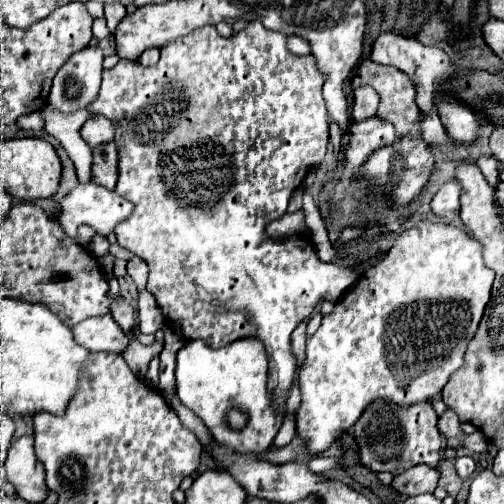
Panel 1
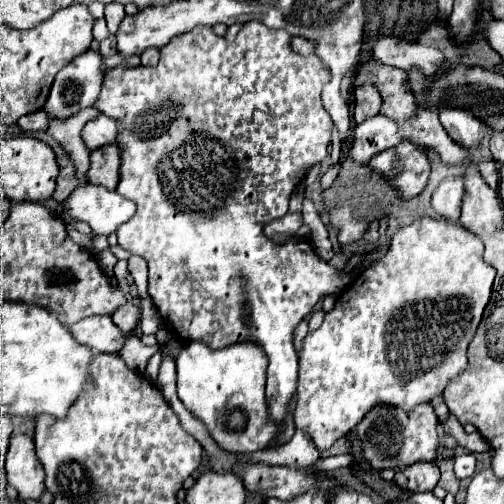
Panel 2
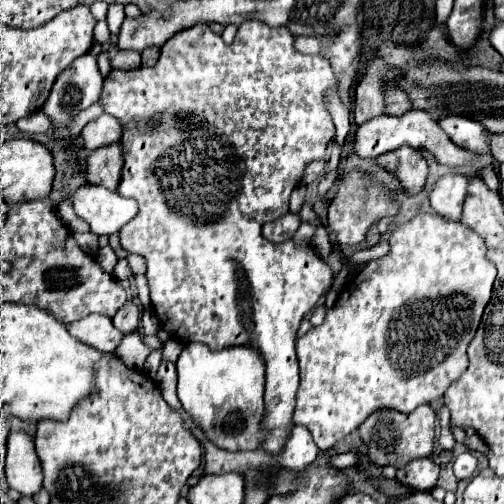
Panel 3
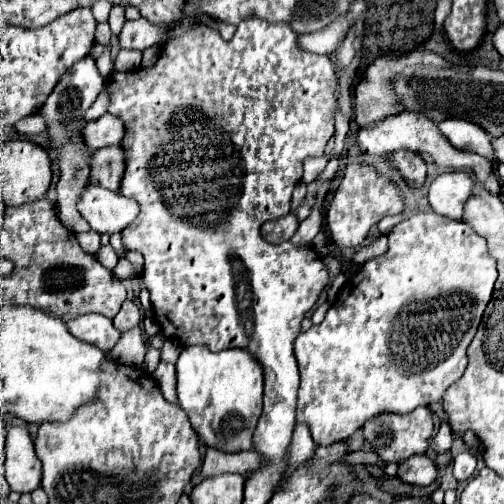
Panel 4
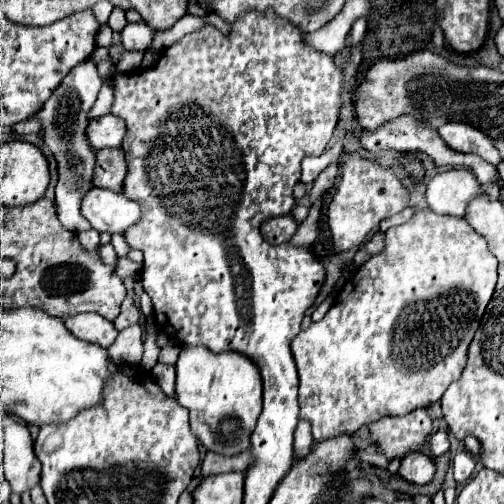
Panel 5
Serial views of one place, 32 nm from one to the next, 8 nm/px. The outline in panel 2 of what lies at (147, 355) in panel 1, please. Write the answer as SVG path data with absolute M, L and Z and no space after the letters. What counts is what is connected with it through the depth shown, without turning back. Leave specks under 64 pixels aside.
M130 334L130 336L126 336L124 348L120 348L118 354L124 358L124 362L126 362L126 366L128 366L130 370L144 374L146 362L148 362L148 358L150 358L156 350L160 350L160 348L158 348L158 346L154 346L154 348L152 348L152 346L144 346L144 344L140 342L138 334Z

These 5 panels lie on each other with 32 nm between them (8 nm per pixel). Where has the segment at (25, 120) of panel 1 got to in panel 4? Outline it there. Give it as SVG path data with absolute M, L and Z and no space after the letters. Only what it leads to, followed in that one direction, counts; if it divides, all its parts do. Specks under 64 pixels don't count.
M32 114L16 124L18 134L40 134L40 132L44 132L44 128L46 128L44 118L40 118L38 114Z

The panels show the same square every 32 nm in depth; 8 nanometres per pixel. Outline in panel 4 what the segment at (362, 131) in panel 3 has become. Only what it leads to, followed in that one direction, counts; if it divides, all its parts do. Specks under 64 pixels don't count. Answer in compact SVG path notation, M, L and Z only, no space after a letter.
M404 112L392 118L386 118L378 124L372 124L368 128L360 128L358 132L358 146L362 152L368 154L382 154L382 152L398 152L398 150L412 150L412 152L426 152L434 158L434 162L438 166L448 166L448 168L470 168L472 174L476 176L476 180L480 184L484 184L484 180L488 180L490 174L494 174L494 164L484 160L482 156L470 154L470 152L460 152L454 146L450 146L450 142L440 134L440 130L422 114L414 114L414 112Z

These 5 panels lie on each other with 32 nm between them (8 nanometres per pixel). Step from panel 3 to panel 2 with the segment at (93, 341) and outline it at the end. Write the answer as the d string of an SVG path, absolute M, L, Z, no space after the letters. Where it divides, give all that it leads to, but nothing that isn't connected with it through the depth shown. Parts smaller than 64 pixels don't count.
M88 316L70 326L72 336L96 352L118 352L124 344L124 334L110 316Z

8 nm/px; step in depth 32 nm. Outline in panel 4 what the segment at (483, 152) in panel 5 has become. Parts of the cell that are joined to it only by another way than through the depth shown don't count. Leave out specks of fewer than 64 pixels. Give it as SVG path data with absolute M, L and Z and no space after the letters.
M446 120L438 128L444 134L444 138L450 140L450 144L454 148L464 150L464 152L480 154L480 156L488 158L494 164L498 162L496 154L492 152L492 140L490 140L490 136L482 128L478 128L476 124L466 122L466 120Z

